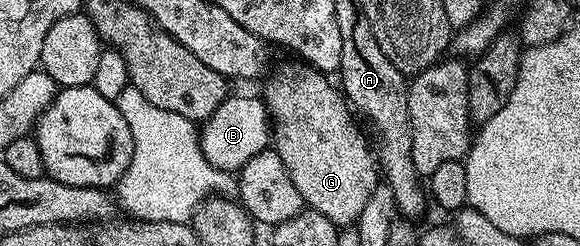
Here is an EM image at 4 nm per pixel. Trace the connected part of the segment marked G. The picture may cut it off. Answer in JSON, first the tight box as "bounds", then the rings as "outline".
{"bounds":[263,69,379,228],"outline":[[[313,69],[308,72],[309,83],[296,83],[289,75],[277,75],[265,87],[265,95],[263,94],[263,102],[269,108],[269,117],[272,123],[271,127],[271,147],[272,150],[279,153],[279,157],[283,161],[283,165],[287,165],[287,173],[291,173],[291,181],[295,181],[295,189],[299,189],[299,193],[303,197],[305,207],[310,211],[318,211],[323,213],[323,217],[327,217],[327,221],[331,221],[338,227],[352,228],[357,222],[357,218],[363,213],[363,207],[367,205],[367,199],[371,197],[371,193],[379,185],[379,163],[369,152],[369,143],[365,140],[363,132],[357,128],[357,123],[353,120],[354,112],[351,110],[350,104],[347,102],[344,94],[336,86],[333,87],[328,83],[326,76],[322,72]]]}

